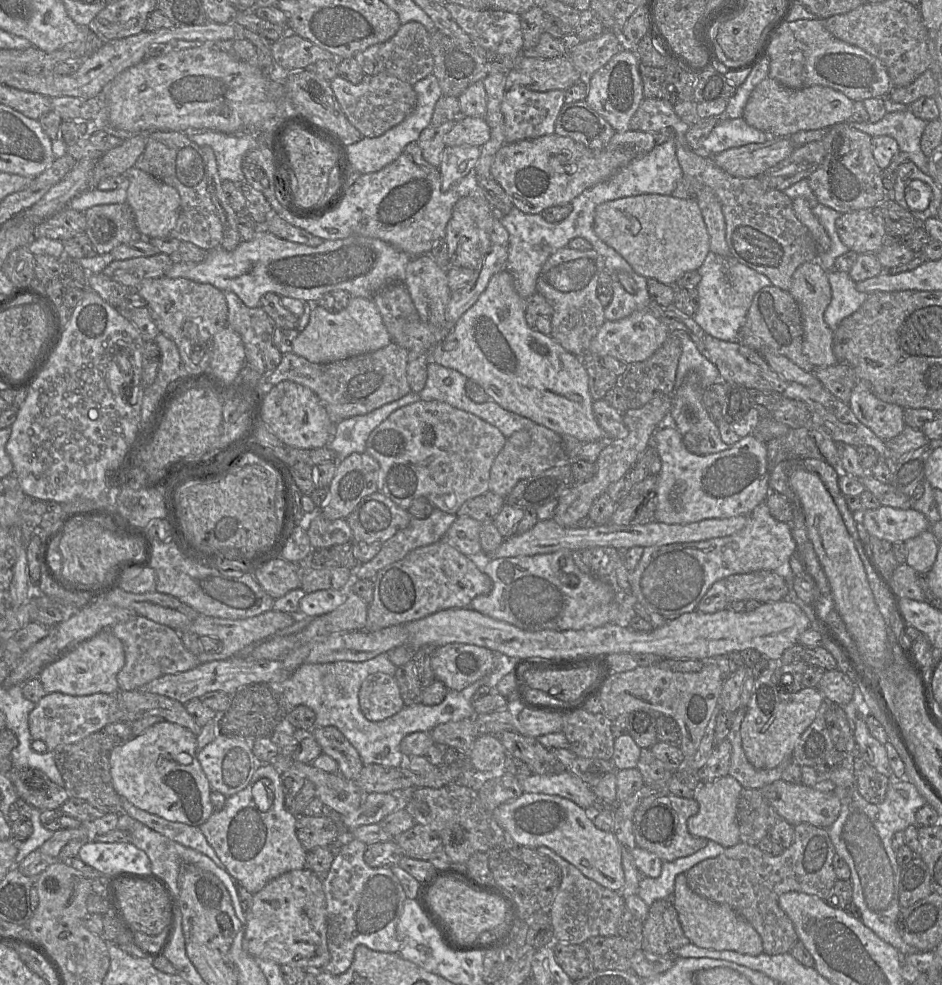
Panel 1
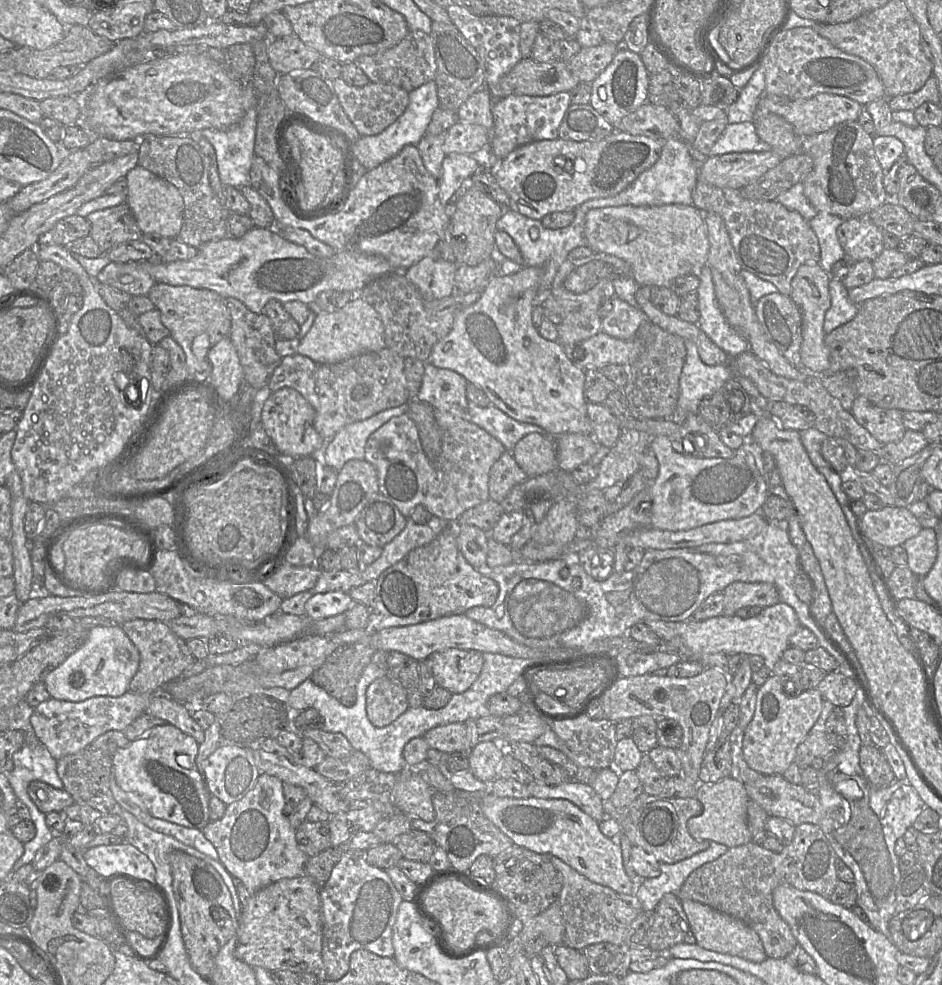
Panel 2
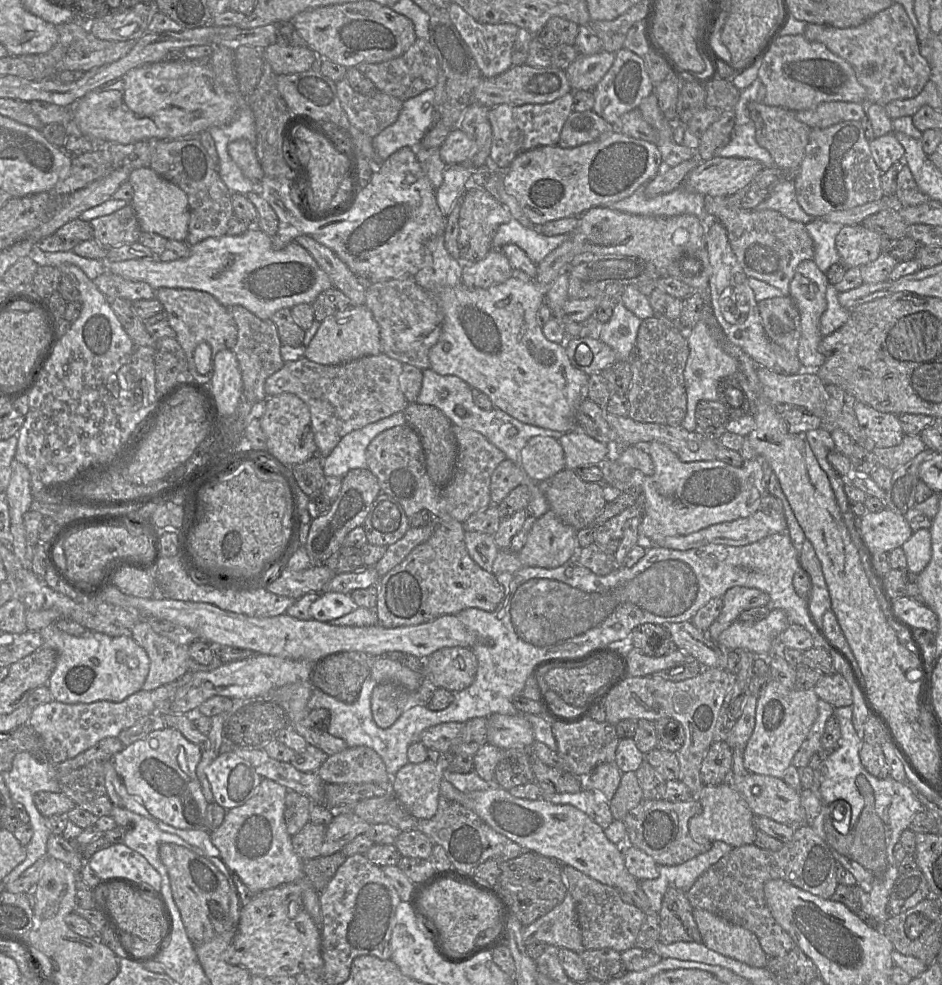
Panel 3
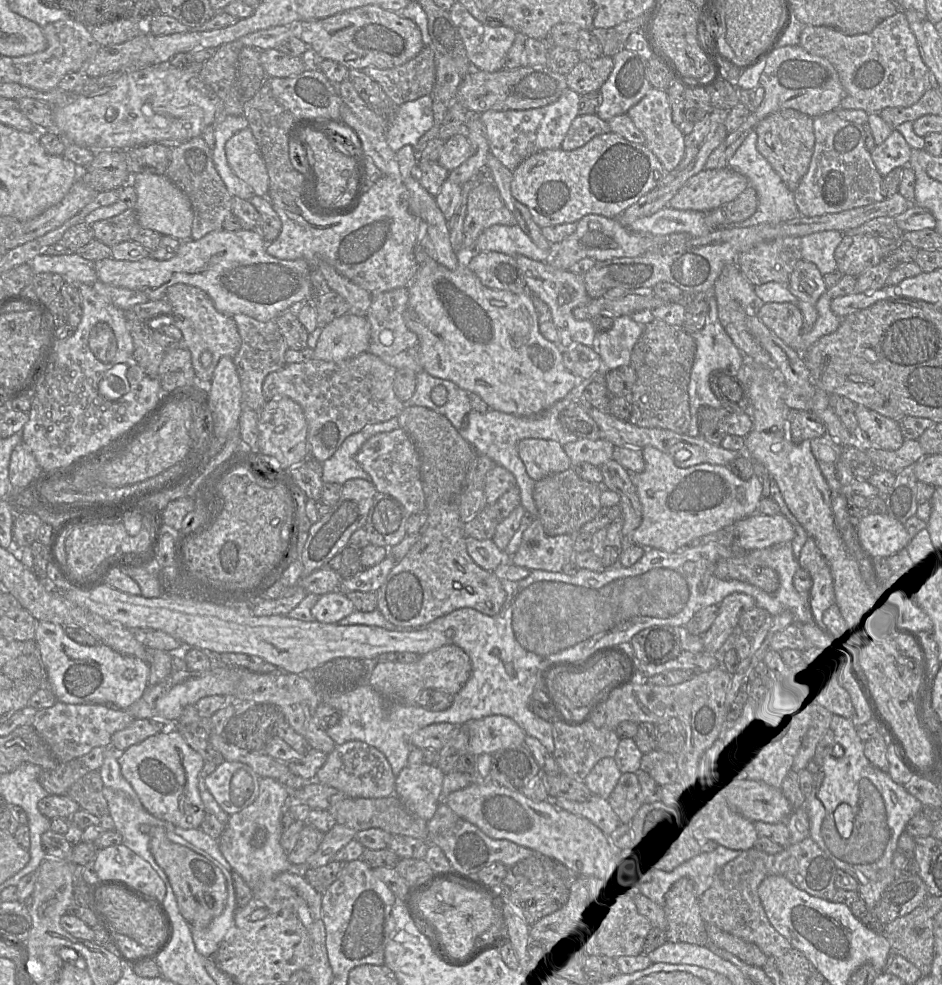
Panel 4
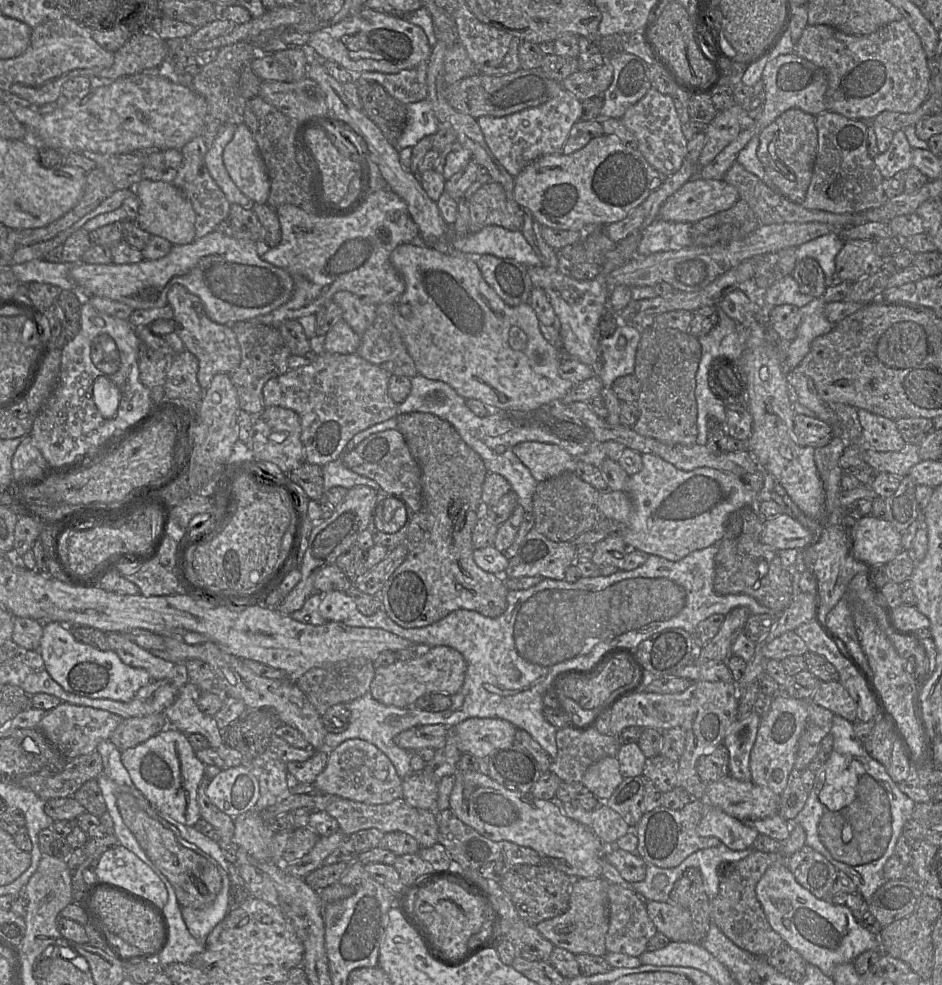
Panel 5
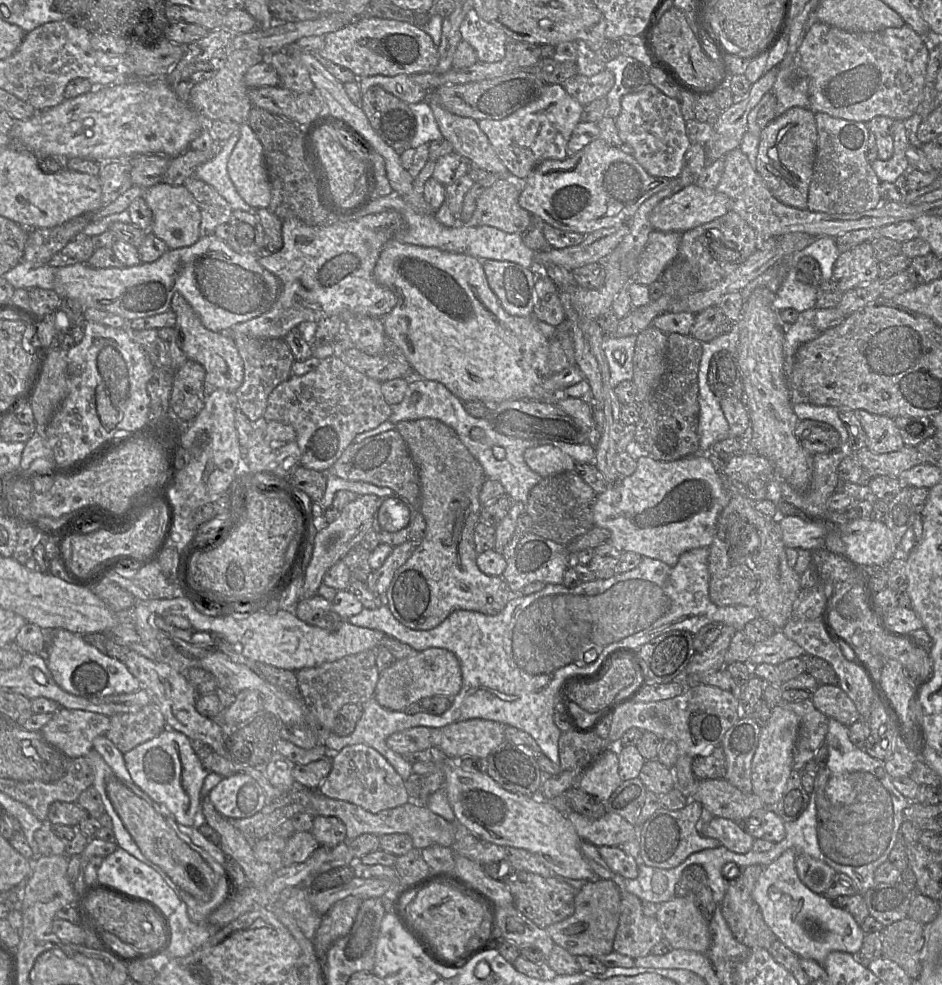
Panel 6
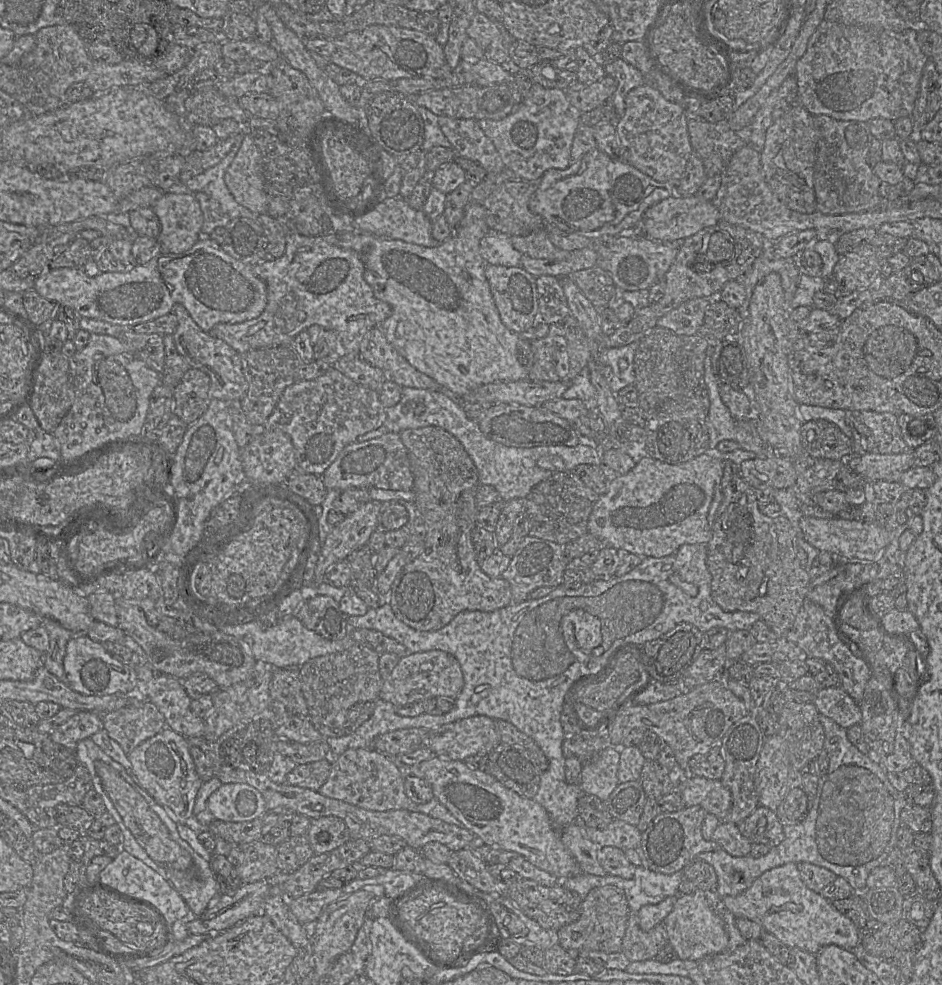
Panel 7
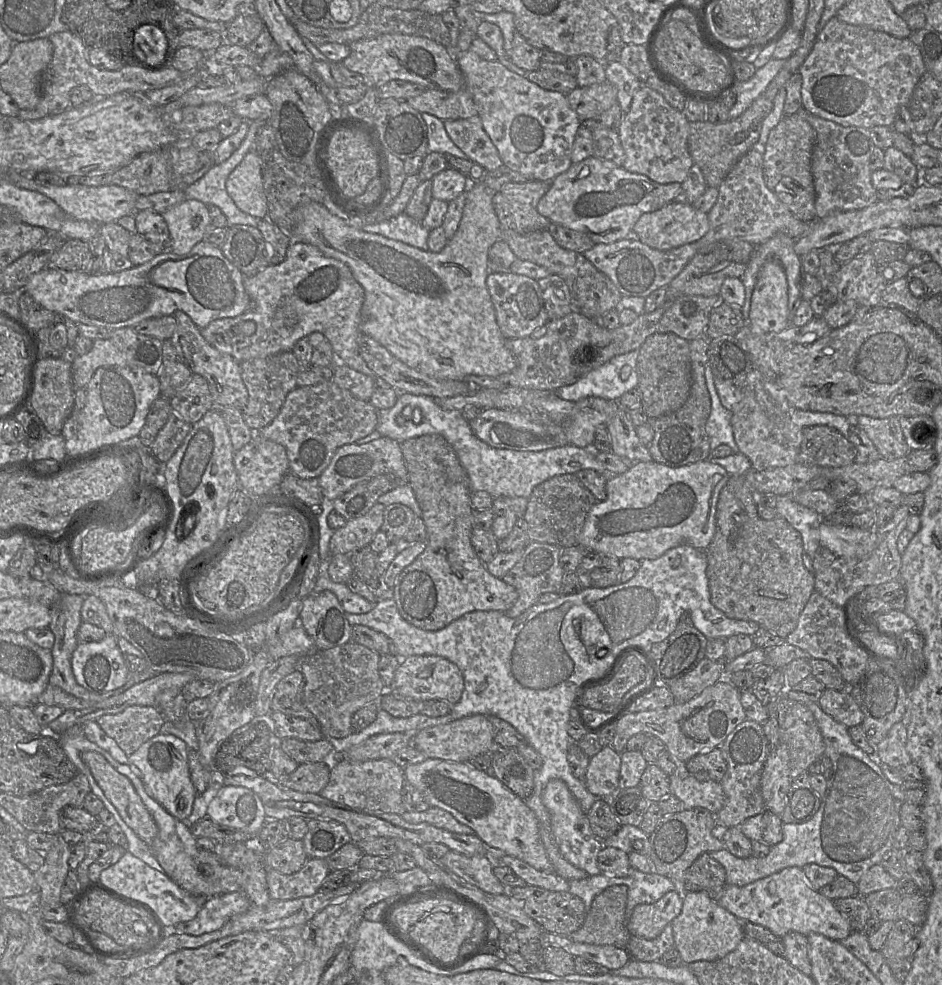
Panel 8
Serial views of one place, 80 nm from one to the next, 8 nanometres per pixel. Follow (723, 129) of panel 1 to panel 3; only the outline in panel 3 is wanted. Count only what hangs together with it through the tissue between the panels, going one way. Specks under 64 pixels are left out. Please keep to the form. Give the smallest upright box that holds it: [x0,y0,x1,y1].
[715,121,775,168]

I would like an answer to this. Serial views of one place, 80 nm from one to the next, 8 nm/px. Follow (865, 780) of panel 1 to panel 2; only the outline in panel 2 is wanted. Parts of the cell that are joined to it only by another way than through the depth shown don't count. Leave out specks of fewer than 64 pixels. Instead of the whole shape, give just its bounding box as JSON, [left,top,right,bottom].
[859,745,894,789]

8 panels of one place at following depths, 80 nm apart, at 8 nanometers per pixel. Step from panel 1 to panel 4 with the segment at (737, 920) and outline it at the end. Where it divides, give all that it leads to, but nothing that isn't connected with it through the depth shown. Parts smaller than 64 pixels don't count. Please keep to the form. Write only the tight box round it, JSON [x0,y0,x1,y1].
[706,923,768,968]

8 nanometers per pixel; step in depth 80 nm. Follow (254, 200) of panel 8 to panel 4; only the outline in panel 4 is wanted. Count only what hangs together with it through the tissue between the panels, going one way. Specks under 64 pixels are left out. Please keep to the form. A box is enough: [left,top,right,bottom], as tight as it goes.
[225,127,270,196]

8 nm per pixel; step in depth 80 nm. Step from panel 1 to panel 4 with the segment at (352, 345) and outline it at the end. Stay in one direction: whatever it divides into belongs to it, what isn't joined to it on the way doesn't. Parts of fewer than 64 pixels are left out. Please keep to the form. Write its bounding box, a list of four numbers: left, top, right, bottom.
[313,313,370,361]

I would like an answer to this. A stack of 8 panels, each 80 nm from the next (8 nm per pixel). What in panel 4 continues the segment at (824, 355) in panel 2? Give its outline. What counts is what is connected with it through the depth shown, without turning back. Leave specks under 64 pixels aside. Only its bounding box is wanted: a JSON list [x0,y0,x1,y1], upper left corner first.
[788,259,827,331]

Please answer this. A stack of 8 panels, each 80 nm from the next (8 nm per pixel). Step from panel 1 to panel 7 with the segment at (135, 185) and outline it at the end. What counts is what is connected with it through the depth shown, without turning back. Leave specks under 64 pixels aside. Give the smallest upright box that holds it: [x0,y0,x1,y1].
[153,191,203,253]

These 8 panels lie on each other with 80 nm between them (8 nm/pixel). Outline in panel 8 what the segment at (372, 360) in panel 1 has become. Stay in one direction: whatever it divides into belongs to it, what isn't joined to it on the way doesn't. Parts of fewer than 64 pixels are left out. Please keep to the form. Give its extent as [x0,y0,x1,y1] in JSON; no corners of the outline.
[259,381,379,478]

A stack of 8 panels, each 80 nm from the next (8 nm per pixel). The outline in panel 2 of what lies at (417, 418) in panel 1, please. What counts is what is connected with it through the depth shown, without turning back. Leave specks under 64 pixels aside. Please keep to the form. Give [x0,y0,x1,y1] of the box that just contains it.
[365,409,506,523]

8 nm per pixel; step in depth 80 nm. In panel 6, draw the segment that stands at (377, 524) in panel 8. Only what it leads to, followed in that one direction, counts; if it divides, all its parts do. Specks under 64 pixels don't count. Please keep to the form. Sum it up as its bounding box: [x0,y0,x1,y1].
[301,494,378,600]

